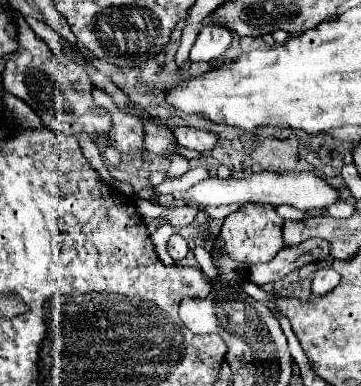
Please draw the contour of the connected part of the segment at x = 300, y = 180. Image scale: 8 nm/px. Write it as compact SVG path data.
M257 173L249 179L217 179L209 177L187 191L187 199L197 201L201 205L229 205L229 203L261 203L261 205L291 205L295 209L321 209L333 205L339 195L337 191L315 173Z

